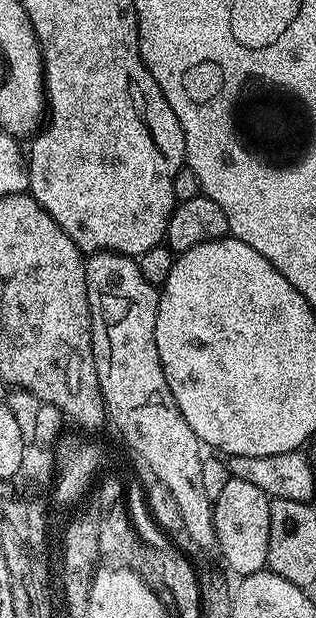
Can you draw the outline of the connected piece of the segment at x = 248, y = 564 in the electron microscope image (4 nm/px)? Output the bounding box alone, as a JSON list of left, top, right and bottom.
[213,477,271,576]

